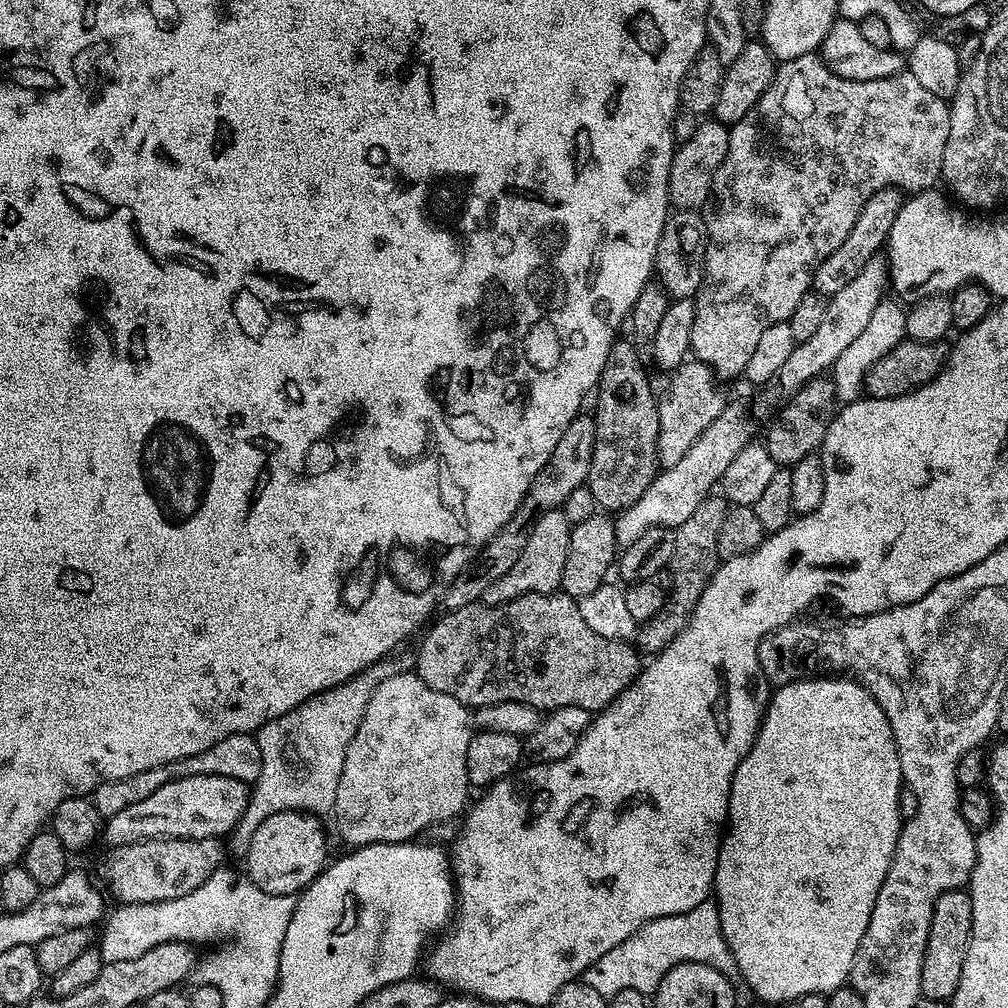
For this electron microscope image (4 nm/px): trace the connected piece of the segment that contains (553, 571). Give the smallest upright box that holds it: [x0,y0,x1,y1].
[482,510,572,604]

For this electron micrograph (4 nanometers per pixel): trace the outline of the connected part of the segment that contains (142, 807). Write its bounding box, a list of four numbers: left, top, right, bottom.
[102,772,250,847]

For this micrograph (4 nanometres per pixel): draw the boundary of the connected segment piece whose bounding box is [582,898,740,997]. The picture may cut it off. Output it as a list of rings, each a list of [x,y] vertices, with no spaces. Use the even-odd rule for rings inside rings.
[[[715,899],[702,901],[686,914],[674,914],[646,921],[637,932],[630,934],[630,938],[626,938],[626,942],[618,942],[614,950],[606,950],[606,954],[602,954],[598,962],[594,962],[584,971],[582,979],[584,983],[594,986],[598,994],[606,997],[618,994],[618,990],[638,990],[652,994],[662,982],[662,978],[666,978],[666,974],[674,970],[674,966],[686,962],[714,966],[714,970],[730,978],[740,975],[726,938],[722,934],[720,911]]]

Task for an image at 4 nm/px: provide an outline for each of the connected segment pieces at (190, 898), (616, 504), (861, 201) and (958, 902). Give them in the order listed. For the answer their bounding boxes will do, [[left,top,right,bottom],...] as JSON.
[[98,867,292,964],[586,338,660,514],[691,55,952,377],[920,890,972,1001]]

